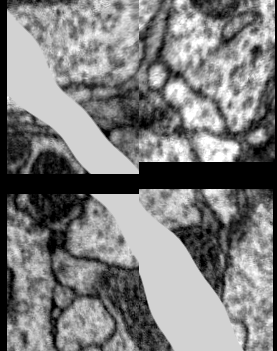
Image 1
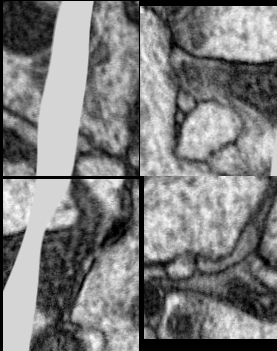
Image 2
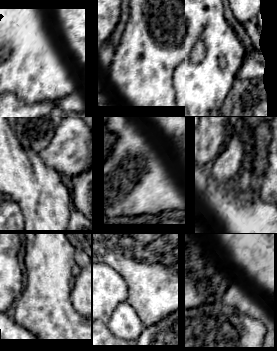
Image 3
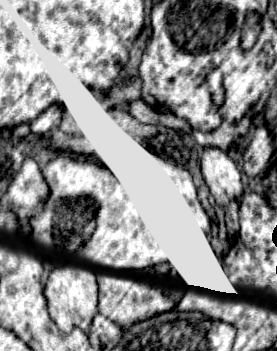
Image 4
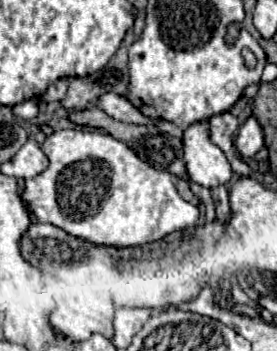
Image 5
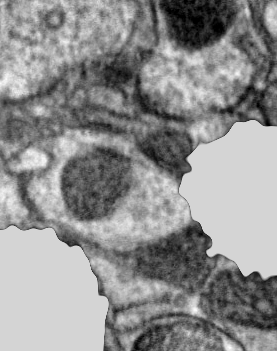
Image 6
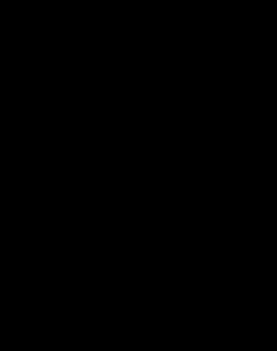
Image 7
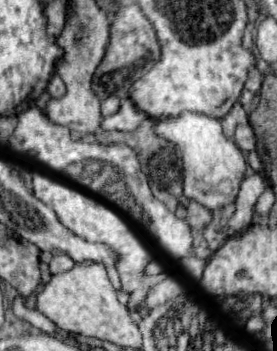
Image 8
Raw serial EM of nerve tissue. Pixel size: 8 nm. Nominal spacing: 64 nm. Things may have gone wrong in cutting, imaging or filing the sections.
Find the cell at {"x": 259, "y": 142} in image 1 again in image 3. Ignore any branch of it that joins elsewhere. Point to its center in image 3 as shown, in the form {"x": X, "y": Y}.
{"x": 229, "y": 161}

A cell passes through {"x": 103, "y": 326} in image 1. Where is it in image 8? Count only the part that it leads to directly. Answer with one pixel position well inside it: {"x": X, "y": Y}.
{"x": 82, "y": 301}

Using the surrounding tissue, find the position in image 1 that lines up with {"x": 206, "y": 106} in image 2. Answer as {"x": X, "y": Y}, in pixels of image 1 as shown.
{"x": 80, "y": 304}

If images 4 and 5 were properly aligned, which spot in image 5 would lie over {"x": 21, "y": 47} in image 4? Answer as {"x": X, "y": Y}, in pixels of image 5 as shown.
{"x": 17, "y": 33}

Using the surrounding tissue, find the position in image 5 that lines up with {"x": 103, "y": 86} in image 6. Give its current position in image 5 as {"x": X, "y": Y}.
{"x": 95, "y": 88}

